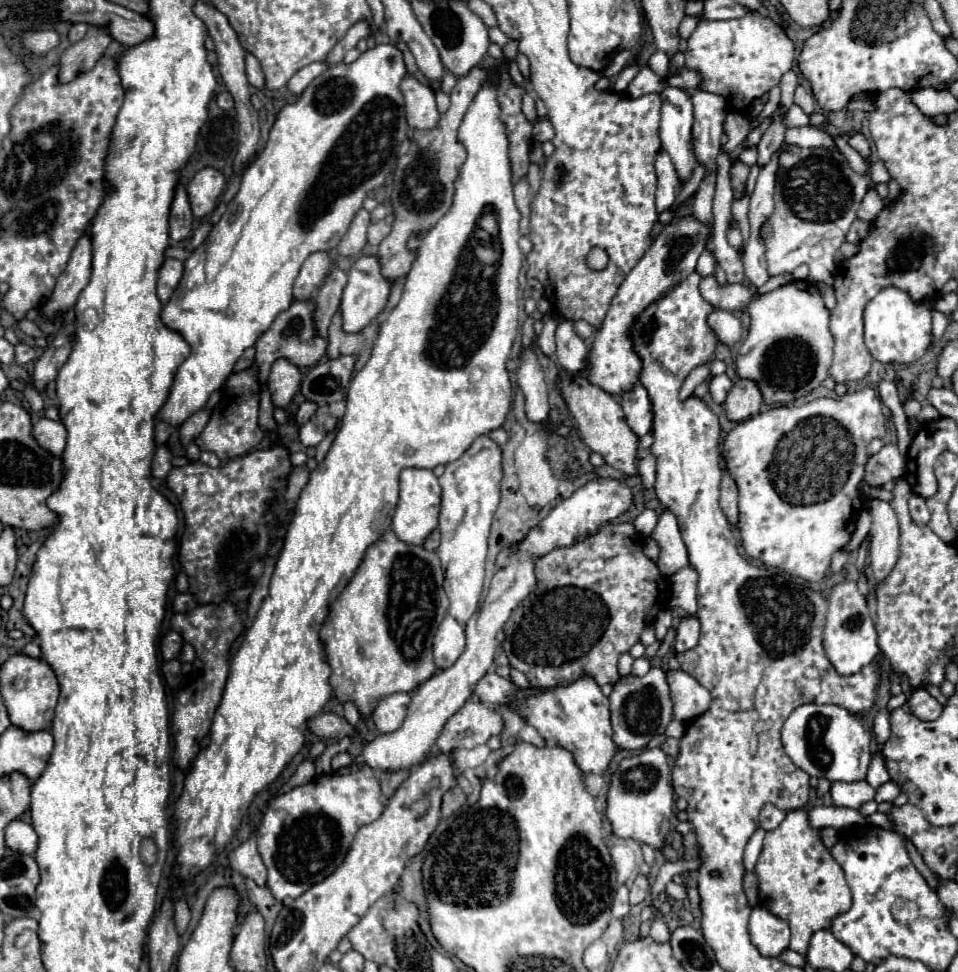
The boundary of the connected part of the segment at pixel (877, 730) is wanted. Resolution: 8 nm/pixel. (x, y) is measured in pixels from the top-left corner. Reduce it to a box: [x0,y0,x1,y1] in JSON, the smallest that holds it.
[873,710,891,744]

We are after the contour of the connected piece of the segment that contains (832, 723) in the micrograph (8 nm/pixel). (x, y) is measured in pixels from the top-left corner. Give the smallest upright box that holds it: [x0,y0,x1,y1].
[781,706,871,782]

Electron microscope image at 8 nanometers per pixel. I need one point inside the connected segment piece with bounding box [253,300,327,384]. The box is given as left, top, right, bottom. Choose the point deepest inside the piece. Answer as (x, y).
(292, 336)

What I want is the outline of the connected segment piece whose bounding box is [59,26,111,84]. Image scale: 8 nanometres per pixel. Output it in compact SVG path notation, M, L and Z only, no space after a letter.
M89 26L83 40L71 44L59 58L59 82L71 82L79 74L91 70L109 46L111 36L95 26Z

